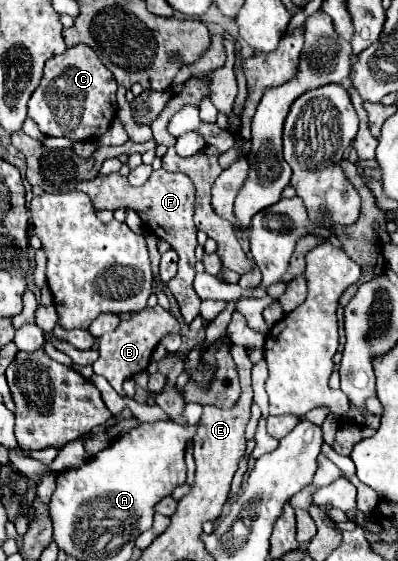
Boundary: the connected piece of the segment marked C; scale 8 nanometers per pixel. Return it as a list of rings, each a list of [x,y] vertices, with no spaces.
[[[78,44],[66,48],[66,52],[46,62],[42,82],[28,102],[28,118],[32,118],[46,136],[94,140],[116,116],[116,86],[112,72],[90,46]]]

